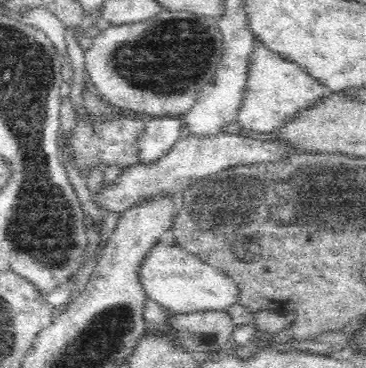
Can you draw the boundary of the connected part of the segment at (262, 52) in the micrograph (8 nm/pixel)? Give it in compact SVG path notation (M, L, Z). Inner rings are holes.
M255 34L246 75L248 82L242 92L236 126L258 134L278 130L291 121L296 113L308 110L331 94L299 64L272 52Z

